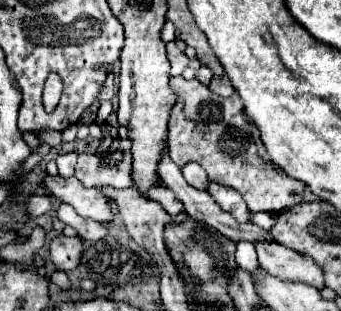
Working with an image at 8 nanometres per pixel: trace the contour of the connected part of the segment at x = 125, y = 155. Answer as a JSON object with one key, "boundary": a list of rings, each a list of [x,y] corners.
{"boundary":[[[116,139],[112,141],[110,149],[102,155],[96,157],[94,153],[82,153],[80,155],[80,165],[76,165],[76,179],[80,179],[82,185],[86,187],[116,187],[116,189],[124,189],[124,187],[132,187],[134,179],[132,179],[132,151],[130,151],[130,139]]]}

